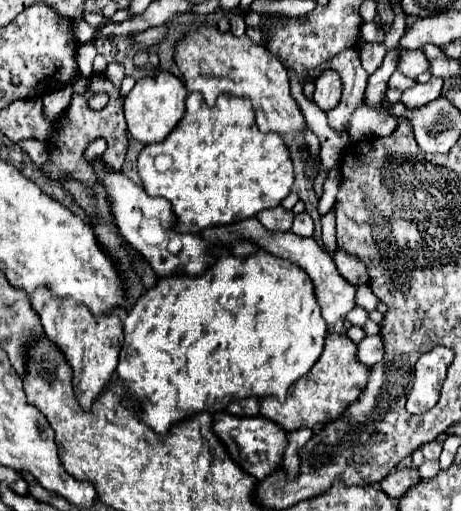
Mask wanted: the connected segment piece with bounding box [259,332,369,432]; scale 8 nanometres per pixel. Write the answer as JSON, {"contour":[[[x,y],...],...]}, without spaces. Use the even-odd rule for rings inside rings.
{"contour":[[[331,332],[325,338],[325,348],[321,358],[315,362],[315,366],[307,376],[303,376],[299,382],[293,384],[285,402],[279,402],[277,396],[265,396],[259,400],[261,416],[283,426],[287,432],[297,430],[299,426],[321,428],[329,420],[341,416],[341,412],[353,400],[357,400],[361,388],[365,388],[367,376],[369,376],[369,368],[365,368],[365,364],[357,360],[357,346],[345,334]]]}

